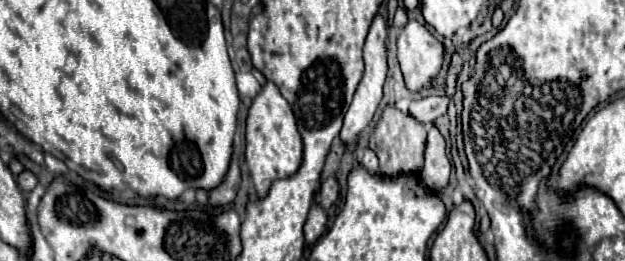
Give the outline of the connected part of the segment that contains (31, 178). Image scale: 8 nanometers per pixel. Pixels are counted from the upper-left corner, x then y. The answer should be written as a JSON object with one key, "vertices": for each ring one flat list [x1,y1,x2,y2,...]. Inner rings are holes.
{"vertices":[[23,170,19,176,17,176,17,184,21,186,23,192,31,192,35,186,37,186,37,178,33,172,29,170]]}

